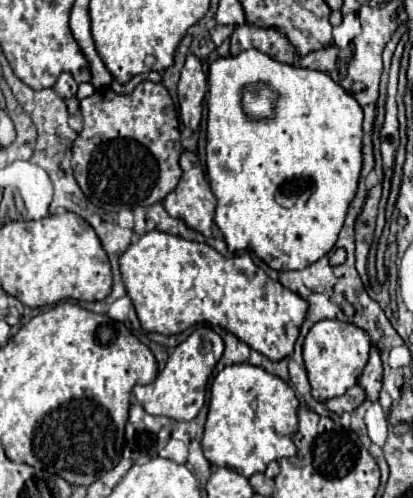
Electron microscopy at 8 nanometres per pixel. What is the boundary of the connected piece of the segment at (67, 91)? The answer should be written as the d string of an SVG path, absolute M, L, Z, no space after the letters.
M60 74L60 78L58 78L58 82L56 82L56 86L54 86L54 92L60 96L60 98L72 98L74 94L76 94L76 90L78 90L78 84L76 84L76 80L70 76L70 74Z

